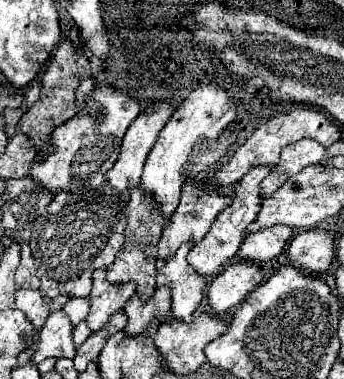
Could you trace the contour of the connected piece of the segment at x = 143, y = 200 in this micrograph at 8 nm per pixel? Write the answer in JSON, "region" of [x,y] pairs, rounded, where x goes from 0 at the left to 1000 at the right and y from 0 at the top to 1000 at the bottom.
{"region":[[[407,485],[401,496],[384,501],[384,538],[366,549],[366,602],[360,602],[360,644],[349,654],[349,670],[337,675],[331,697],[320,702],[320,712],[308,718],[308,739],[320,749],[372,749],[390,744],[395,749],[395,776],[407,781],[407,792],[436,792],[442,770],[448,770],[448,728],[453,728],[453,697],[448,686],[430,686],[419,657],[445,641],[459,641],[465,631],[477,578],[459,565],[459,549],[448,544],[448,528],[436,522],[436,512],[424,512]]]}

